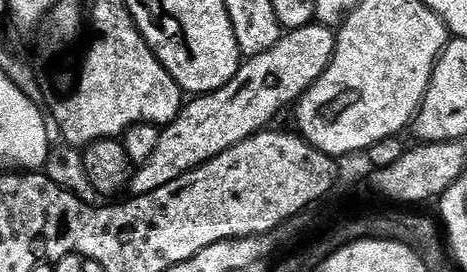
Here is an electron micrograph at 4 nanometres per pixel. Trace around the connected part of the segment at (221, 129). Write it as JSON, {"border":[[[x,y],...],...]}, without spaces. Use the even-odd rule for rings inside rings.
{"border":[[[319,22],[285,31],[270,50],[247,57],[226,86],[189,99],[177,119],[163,125],[154,154],[133,171],[131,195],[141,196],[159,190],[166,182],[174,182],[174,178],[230,150],[230,146],[238,146],[238,142],[256,132],[265,131],[287,104],[295,105],[308,88],[322,78],[332,64],[337,43],[337,33]]]}

